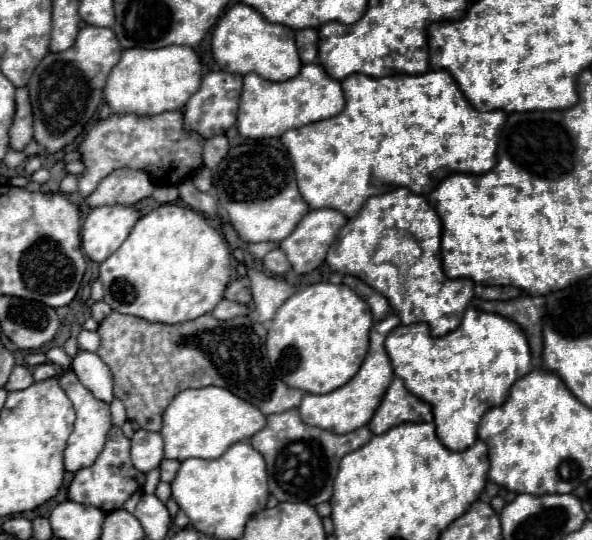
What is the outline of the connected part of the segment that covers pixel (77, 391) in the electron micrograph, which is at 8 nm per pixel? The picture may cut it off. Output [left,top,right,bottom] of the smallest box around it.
[60,372,112,472]

